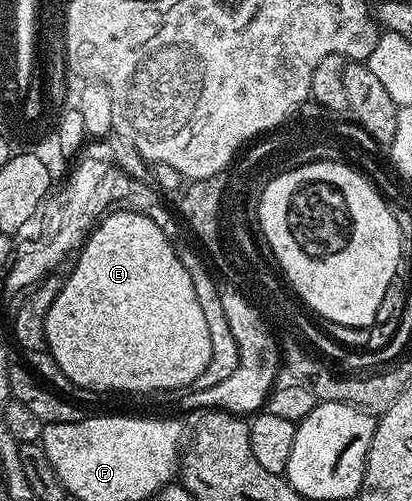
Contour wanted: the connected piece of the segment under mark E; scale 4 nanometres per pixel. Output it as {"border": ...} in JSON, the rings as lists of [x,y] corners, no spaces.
{"border":[[[112,216],[112,220],[108,220],[108,224],[104,224],[104,228],[100,228],[100,232],[96,232],[96,236],[92,236],[92,244],[88,245],[88,252],[84,254],[84,260],[80,260],[80,268],[76,268],[76,276],[72,276],[72,280],[68,280],[68,288],[63,288],[54,298],[44,323],[46,351],[51,356],[52,361],[58,365],[61,374],[68,380],[69,385],[75,386],[77,384],[78,387],[89,388],[92,392],[168,392],[171,388],[187,389],[194,382],[194,378],[198,378],[198,374],[202,374],[202,370],[206,370],[206,362],[210,362],[210,329],[206,327],[202,306],[198,306],[198,294],[194,294],[194,282],[190,282],[190,274],[186,274],[186,266],[182,266],[177,245],[172,245],[168,241],[169,238],[167,231],[156,232],[156,228],[152,228],[152,224],[148,224],[148,220],[140,220],[140,216]]]}

